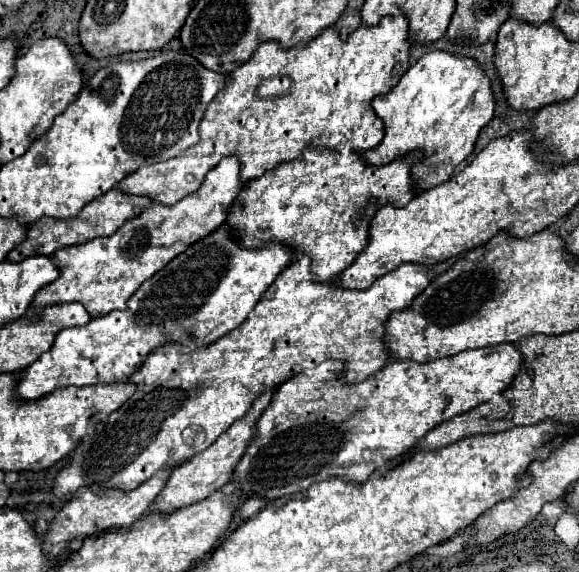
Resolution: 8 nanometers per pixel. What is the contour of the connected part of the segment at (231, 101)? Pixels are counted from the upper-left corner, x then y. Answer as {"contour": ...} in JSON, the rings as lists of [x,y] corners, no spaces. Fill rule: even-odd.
{"contour":[[[403,16],[381,18],[375,28],[357,28],[347,38],[347,44],[341,42],[333,28],[291,50],[281,50],[275,42],[265,42],[255,50],[251,60],[227,74],[225,90],[219,90],[205,110],[195,146],[167,162],[135,170],[117,188],[125,194],[147,196],[163,206],[173,206],[197,192],[207,172],[225,156],[239,158],[241,180],[247,182],[283,162],[302,159],[313,162],[324,150],[371,150],[383,138],[383,122],[377,120],[371,100],[397,86],[407,68],[409,42],[407,20]],[[275,76],[293,80],[289,94],[259,98],[259,84]]]}

